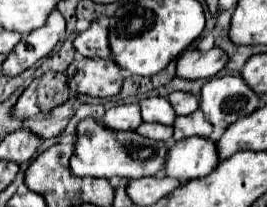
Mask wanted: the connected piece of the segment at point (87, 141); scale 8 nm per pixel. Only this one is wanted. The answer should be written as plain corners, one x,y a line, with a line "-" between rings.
86,117
76,127
76,143
74,155
70,157
70,169
74,175
90,175
90,177
124,177
124,179
140,179
156,175
164,167
166,147
162,141
140,137
136,131
112,131
102,127
92,117

